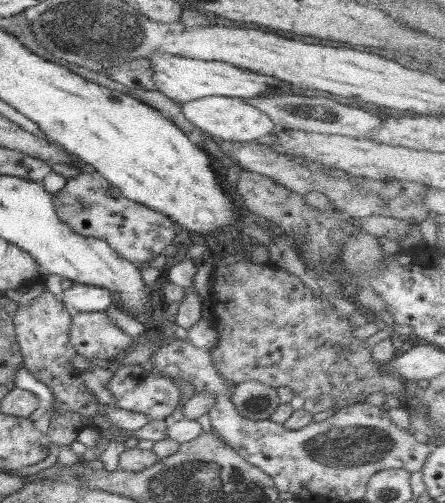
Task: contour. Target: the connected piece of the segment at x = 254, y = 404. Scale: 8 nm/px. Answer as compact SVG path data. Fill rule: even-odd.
M257 380L236 384L231 397L235 409L247 419L269 419L280 404L278 391Z

